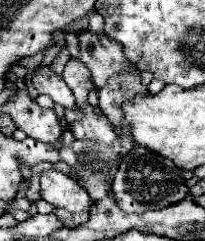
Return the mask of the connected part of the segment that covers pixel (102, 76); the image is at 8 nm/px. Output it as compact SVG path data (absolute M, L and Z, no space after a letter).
M93 30L79 32L79 60L91 70L95 86L103 86L111 74L119 70L131 70L129 60L123 54L119 42L107 38L107 34L97 34Z

